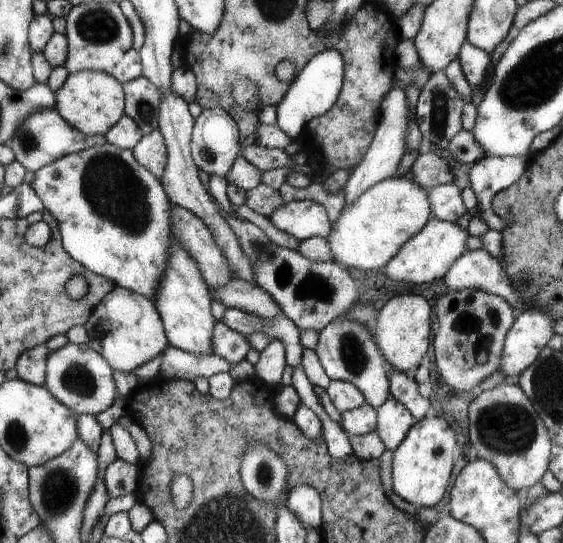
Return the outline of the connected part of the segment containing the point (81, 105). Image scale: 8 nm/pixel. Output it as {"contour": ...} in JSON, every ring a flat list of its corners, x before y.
{"contour":[[76,72,68,74,66,82,56,92,54,108,76,130,86,136,104,136,124,116,124,88,106,72]]}

